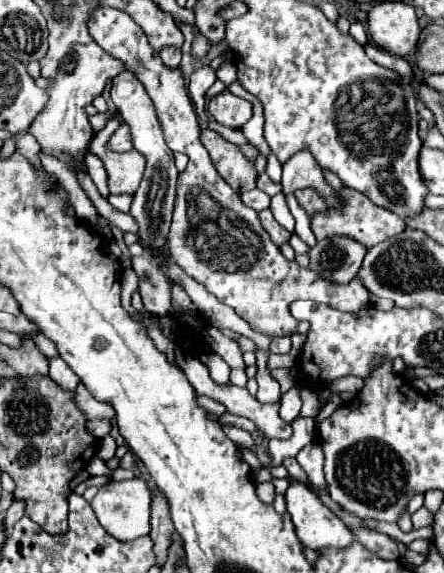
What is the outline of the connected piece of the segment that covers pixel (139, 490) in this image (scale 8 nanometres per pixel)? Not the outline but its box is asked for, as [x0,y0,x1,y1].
[92,478,152,542]

